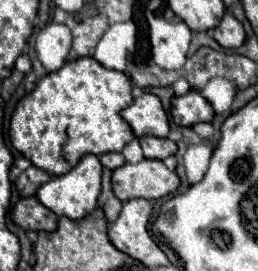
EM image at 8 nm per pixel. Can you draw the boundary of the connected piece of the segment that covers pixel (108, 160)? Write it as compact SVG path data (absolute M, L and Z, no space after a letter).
M101 154L99 160L101 160L103 168L109 168L109 170L115 170L115 168L119 168L119 166L125 164L123 154Z

